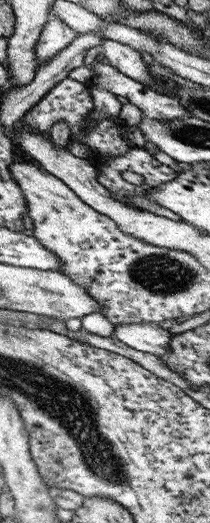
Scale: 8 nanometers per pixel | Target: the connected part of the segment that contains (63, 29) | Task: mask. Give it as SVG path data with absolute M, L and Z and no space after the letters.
M49 16L35 43L36 63L40 65L55 57L56 53L63 50L73 37L75 33L63 20L59 20L57 16Z

